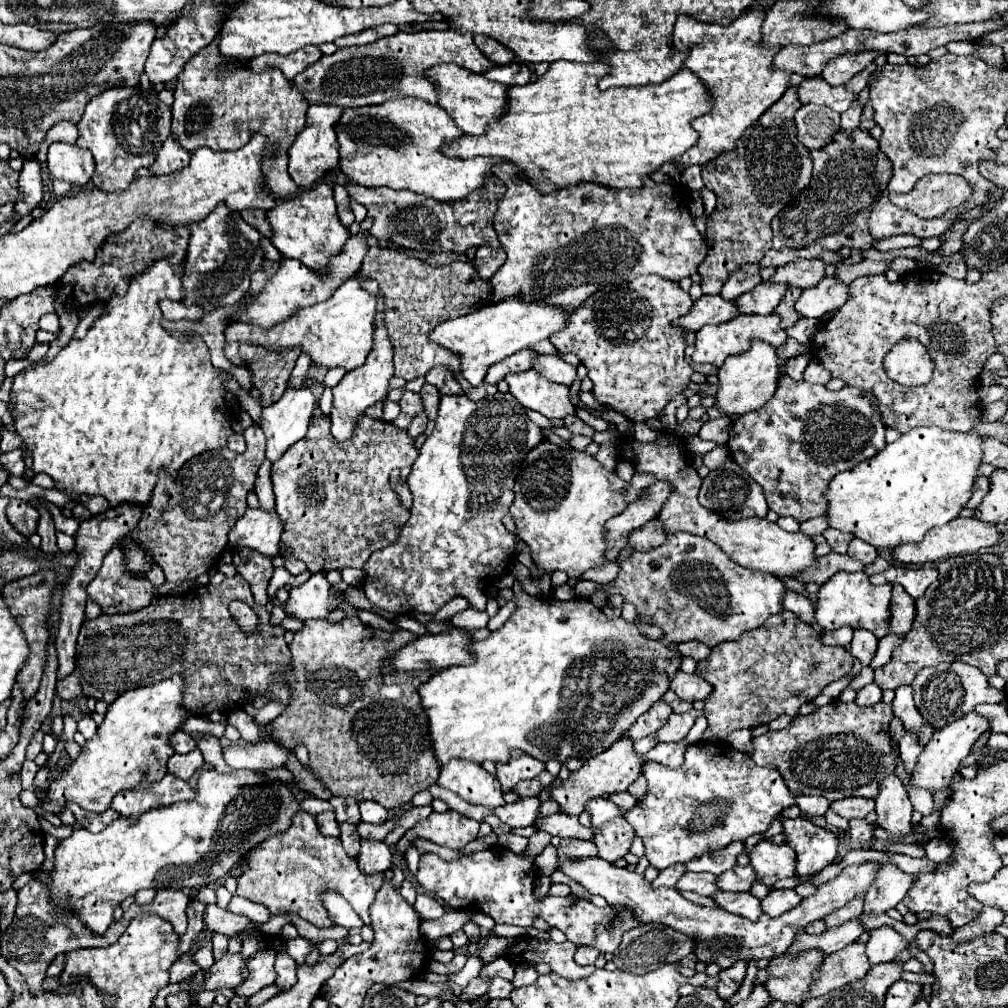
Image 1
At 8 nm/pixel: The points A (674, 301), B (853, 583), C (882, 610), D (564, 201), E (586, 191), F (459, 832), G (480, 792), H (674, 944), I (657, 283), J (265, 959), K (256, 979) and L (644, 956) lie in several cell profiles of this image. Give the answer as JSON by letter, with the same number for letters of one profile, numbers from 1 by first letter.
{"A":1,"B":2,"C":2,"D":3,"E":3,"F":4,"G":5,"H":6,"I":1,"J":7,"K":7,"L":6}

